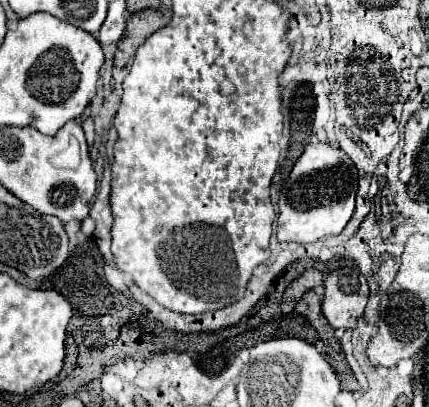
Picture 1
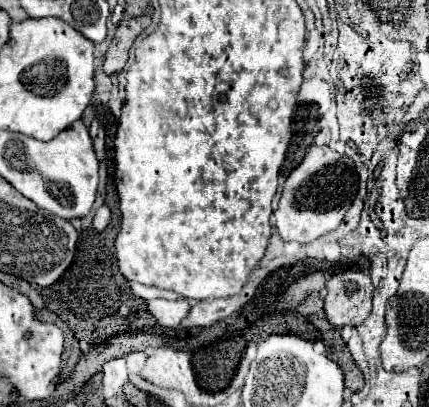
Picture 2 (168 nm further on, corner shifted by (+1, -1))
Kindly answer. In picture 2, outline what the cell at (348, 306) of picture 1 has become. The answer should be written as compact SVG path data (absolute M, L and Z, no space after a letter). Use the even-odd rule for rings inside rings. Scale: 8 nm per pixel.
M357 270L333 274L327 280L325 314L331 326L359 326L371 312L371 278Z

